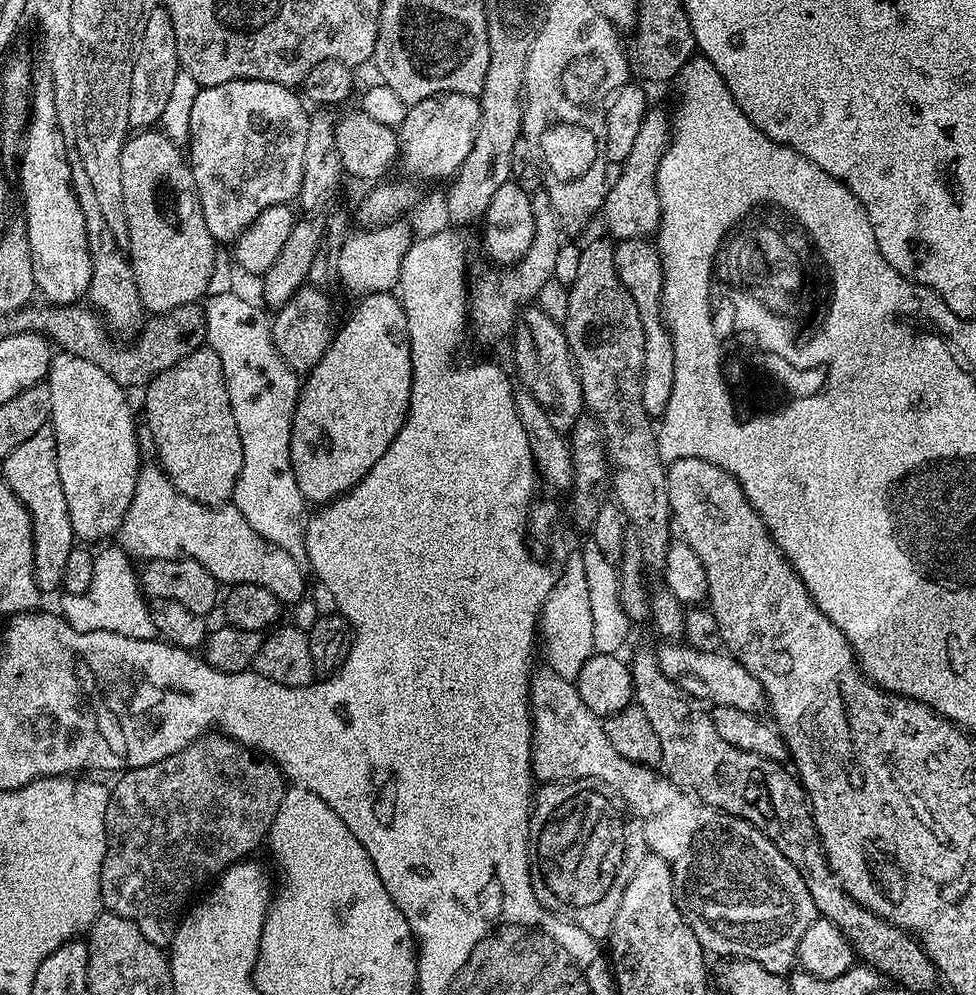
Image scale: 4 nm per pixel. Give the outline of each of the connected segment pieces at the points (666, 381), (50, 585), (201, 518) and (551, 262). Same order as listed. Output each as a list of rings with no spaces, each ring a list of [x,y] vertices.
[[[647,239],[622,240],[616,244],[614,250],[614,270],[630,290],[630,298],[634,298],[634,306],[638,306],[638,318],[642,318],[642,334],[644,335],[644,377],[642,378],[642,406],[646,406],[646,414],[653,418],[664,415],[666,402],[670,402],[670,390],[674,388],[674,342],[668,333],[669,325],[665,324],[660,314],[662,302],[662,278],[664,271],[660,265],[660,255],[656,252],[655,245]]]
[[[52,427],[38,430],[27,442],[3,457],[2,478],[6,486],[26,506],[32,519],[32,541],[34,542],[34,578],[41,593],[48,594],[59,589],[64,582],[66,562],[74,547],[70,510],[66,506],[66,494],[62,494],[62,478],[58,478],[58,450],[56,435]]]
[[[159,466],[141,467],[140,476],[134,486],[134,498],[120,523],[118,544],[128,553],[129,557],[135,558],[137,561],[140,559],[140,562],[179,560],[181,558],[196,560],[217,582],[224,586],[234,584],[266,586],[266,590],[270,590],[270,594],[278,597],[281,605],[284,606],[288,606],[288,604],[295,606],[306,596],[306,592],[304,592],[305,569],[297,557],[291,556],[286,549],[271,544],[266,538],[259,536],[254,530],[254,526],[250,526],[250,522],[236,508],[235,503],[209,506],[186,498],[186,494],[179,492],[168,481],[168,476]]]
[[[537,189],[531,197],[534,238],[531,239],[530,249],[524,252],[523,258],[517,261],[510,271],[501,270],[496,266],[488,266],[492,268],[482,269],[473,280],[471,277],[466,284],[468,310],[469,313],[474,314],[470,320],[470,336],[472,332],[473,338],[481,340],[484,344],[496,344],[503,338],[504,332],[511,333],[517,312],[535,301],[542,286],[554,277],[556,258],[562,245],[559,217],[554,211],[550,196],[545,189]]]

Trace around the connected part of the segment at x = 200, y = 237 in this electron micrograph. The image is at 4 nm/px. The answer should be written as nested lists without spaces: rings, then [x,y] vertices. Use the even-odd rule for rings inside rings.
[[[140,130],[129,135],[122,146],[122,186],[126,202],[128,242],[126,255],[134,270],[134,282],[138,286],[140,300],[149,313],[169,312],[178,306],[197,303],[209,291],[212,271],[216,268],[218,241],[206,230],[206,218],[202,214],[200,199],[194,186],[192,167],[185,153],[170,142],[160,130]],[[164,195],[172,199],[172,216],[164,209]]]

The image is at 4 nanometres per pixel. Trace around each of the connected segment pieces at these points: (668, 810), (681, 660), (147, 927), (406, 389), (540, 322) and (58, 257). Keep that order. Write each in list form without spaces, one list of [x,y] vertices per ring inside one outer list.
[[[541,666],[541,668],[537,667],[533,671],[532,682],[528,685],[528,698],[532,709],[533,777],[540,782],[587,780],[589,782],[599,782],[601,785],[611,789],[631,809],[636,819],[640,821],[640,825],[644,831],[644,840],[648,843],[649,853],[662,858],[670,866],[674,890],[676,891],[676,905],[680,907],[680,912],[683,914],[686,923],[694,930],[694,934],[698,938],[698,942],[703,946],[705,953],[712,955],[713,952],[714,955],[720,956],[719,958],[753,960],[762,966],[766,966],[766,970],[770,970],[771,972],[781,974],[791,973],[794,965],[797,963],[796,951],[802,942],[802,934],[806,934],[806,930],[810,930],[810,926],[818,919],[818,913],[814,906],[814,898],[810,898],[810,890],[806,890],[806,882],[802,882],[802,878],[798,874],[796,867],[776,849],[775,844],[768,837],[762,835],[756,829],[755,824],[748,824],[745,820],[740,819],[739,816],[728,816],[724,812],[719,812],[717,808],[711,808],[710,805],[697,800],[691,792],[684,791],[674,781],[669,780],[663,771],[646,764],[635,764],[626,758],[622,758],[622,754],[618,754],[618,750],[614,750],[614,746],[610,744],[610,738],[604,729],[605,721],[601,717],[594,715],[586,706],[586,702],[582,702],[575,683],[562,678],[552,668]]]
[[[664,642],[655,649],[658,666],[670,682],[674,682],[691,696],[701,702],[712,699],[713,705],[730,706],[743,712],[760,714],[765,711],[766,697],[763,686],[742,666],[742,662],[735,660],[727,651],[699,652],[696,648],[689,648],[684,642]]]
[[[213,730],[192,740],[178,754],[150,766],[127,769],[117,780],[108,793],[104,819],[108,855],[102,862],[100,899],[107,911],[134,921],[150,942],[167,949],[182,913],[189,907],[188,899],[203,884],[211,885],[234,862],[251,857],[252,851],[267,841],[286,791],[286,777],[267,756],[253,754],[243,744]]]
[[[373,292],[359,301],[344,329],[335,333],[331,348],[307,373],[300,398],[296,401],[296,413],[292,419],[290,434],[290,462],[298,490],[312,506],[327,506],[339,496],[349,492],[390,450],[390,442],[402,430],[408,414],[412,389],[412,355],[408,337],[408,319],[399,299],[392,292]]]
[[[528,306],[523,309],[512,338],[512,356],[516,359],[516,372],[524,383],[521,385],[531,396],[538,398],[538,406],[546,410],[550,422],[557,430],[567,433],[585,411],[585,407],[576,363],[572,361],[563,327],[550,319],[538,306]]]
[[[47,74],[35,77],[32,90],[32,115],[18,152],[20,160],[20,192],[24,195],[22,219],[28,227],[30,258],[34,266],[36,291],[52,306],[72,306],[88,294],[92,263],[88,249],[86,224],[72,189],[68,165],[69,145],[58,126],[54,110],[54,92]]]

